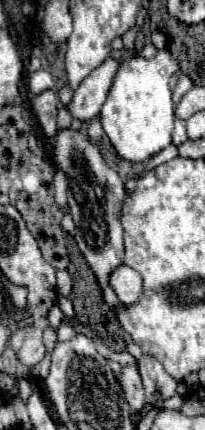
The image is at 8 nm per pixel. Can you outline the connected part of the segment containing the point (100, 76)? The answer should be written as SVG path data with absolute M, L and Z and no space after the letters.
M109 56L105 58L105 62L101 66L97 66L83 82L81 86L75 90L75 96L71 100L71 104L67 106L73 114L73 118L79 118L83 122L99 116L99 110L107 98L107 92L111 88L113 76L117 72L119 60Z

